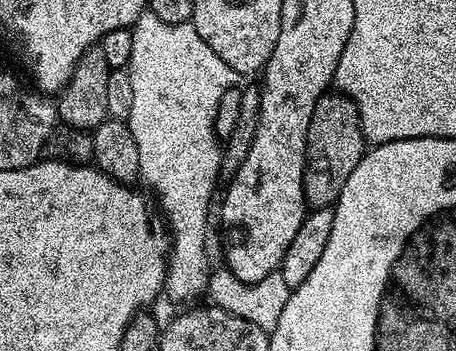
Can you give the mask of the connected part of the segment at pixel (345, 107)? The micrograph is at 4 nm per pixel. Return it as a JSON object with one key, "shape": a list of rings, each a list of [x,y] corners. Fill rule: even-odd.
{"shape":[[[326,93],[314,105],[314,117],[310,117],[310,129],[308,130],[308,144],[306,145],[306,157],[304,158],[304,202],[309,208],[332,207],[336,199],[342,193],[342,185],[350,178],[350,173],[362,161],[366,150],[364,130],[360,124],[360,110],[353,99],[343,93]]]}

